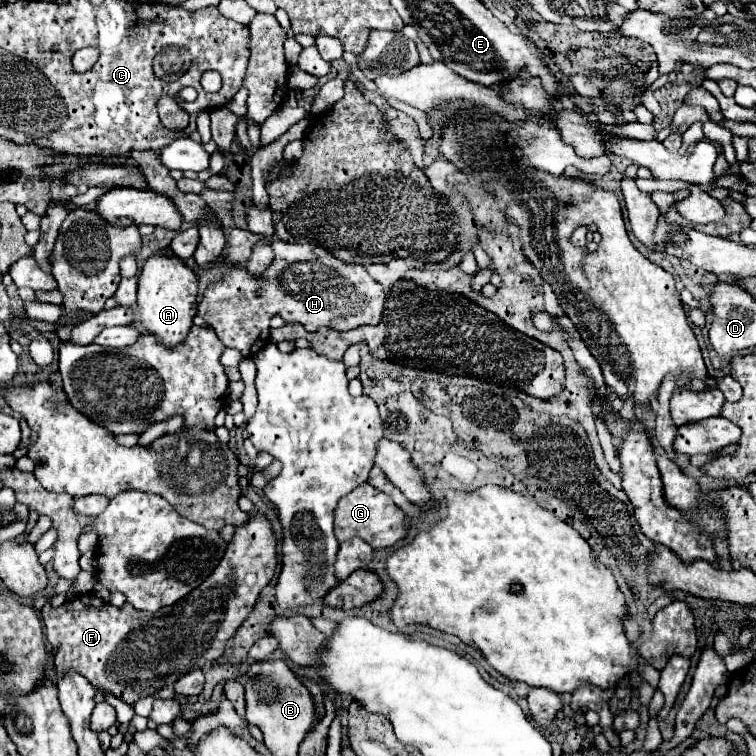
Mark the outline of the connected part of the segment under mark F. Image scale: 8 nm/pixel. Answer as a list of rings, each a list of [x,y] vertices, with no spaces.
[[[254,513],[250,515],[244,527],[236,529],[232,543],[228,545],[226,555],[220,561],[220,565],[214,569],[214,573],[190,595],[186,595],[184,599],[180,599],[170,607],[162,607],[156,613],[136,611],[130,603],[114,607],[90,593],[76,595],[76,599],[68,599],[60,607],[52,607],[52,603],[48,601],[42,607],[42,621],[46,627],[48,641],[52,643],[52,647],[58,647],[58,653],[54,657],[56,675],[60,677],[64,675],[64,671],[74,669],[80,675],[84,675],[98,691],[110,693],[128,705],[134,705],[138,699],[144,699],[148,695],[156,695],[162,687],[174,685],[176,679],[180,679],[188,671],[200,669],[204,667],[204,663],[216,661],[224,655],[226,641],[232,639],[236,629],[254,609],[260,591],[274,577],[274,569],[276,569],[276,539],[272,527],[264,515]]]

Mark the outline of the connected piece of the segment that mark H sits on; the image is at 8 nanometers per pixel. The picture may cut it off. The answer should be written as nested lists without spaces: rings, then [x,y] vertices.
[[[272,243],[274,263],[262,279],[254,279],[244,267],[234,267],[224,275],[222,283],[206,289],[198,315],[210,325],[226,347],[238,349],[244,357],[254,357],[270,341],[270,319],[286,313],[286,323],[300,323],[306,331],[330,327],[350,331],[360,327],[360,309],[380,299],[386,301],[388,291],[370,277],[366,267],[344,263],[318,245]]]

